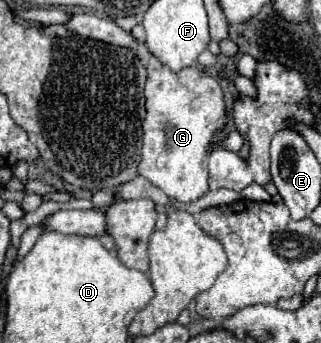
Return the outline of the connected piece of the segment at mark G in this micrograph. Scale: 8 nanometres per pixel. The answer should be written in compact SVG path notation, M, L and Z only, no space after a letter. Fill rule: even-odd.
M150 56L148 60L148 80L146 80L146 118L142 122L142 160L138 164L138 174L148 178L154 186L158 186L168 198L190 204L208 192L208 158L212 136L226 128L228 112L224 102L224 92L220 84L204 74L196 66L182 68L180 72L172 72L158 58Z

